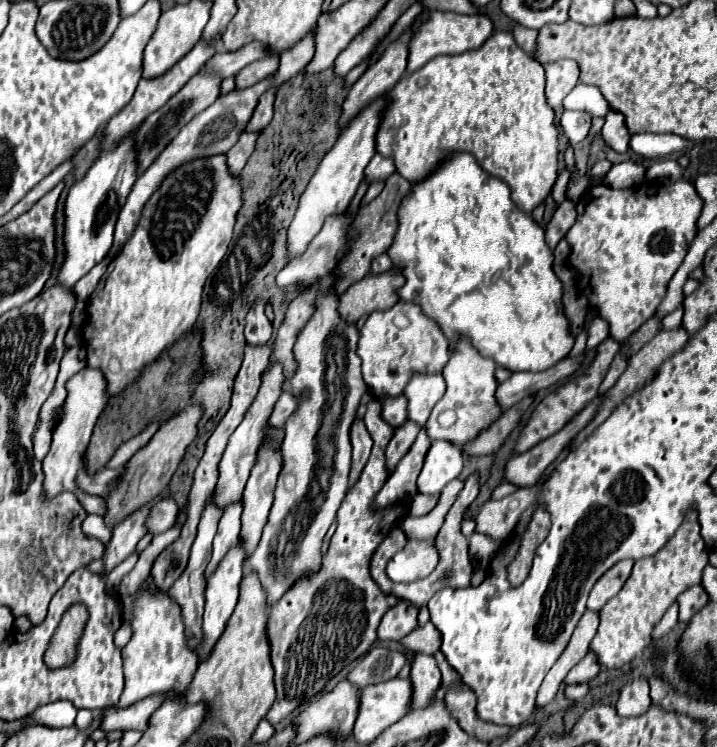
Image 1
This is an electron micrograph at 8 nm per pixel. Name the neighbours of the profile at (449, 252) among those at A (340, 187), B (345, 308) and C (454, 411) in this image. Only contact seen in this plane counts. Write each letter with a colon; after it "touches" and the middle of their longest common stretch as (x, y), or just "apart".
A: apart
B: touches (403, 282)
C: touches (476, 349)

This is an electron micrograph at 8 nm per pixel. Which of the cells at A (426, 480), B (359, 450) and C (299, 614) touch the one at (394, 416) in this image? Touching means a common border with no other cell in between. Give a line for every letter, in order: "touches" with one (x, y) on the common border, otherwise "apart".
A: apart
B: apart
C: touches (381, 416)

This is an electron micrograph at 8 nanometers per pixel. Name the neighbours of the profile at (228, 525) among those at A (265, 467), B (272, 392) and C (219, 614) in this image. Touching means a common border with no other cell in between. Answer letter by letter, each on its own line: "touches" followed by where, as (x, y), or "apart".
A: touches (240, 522)
B: touches (230, 505)
C: touches (222, 558)

